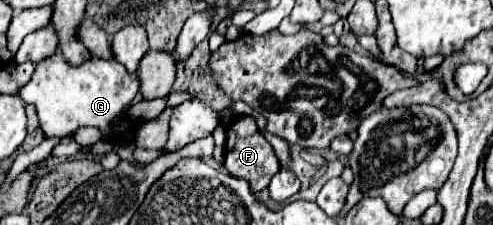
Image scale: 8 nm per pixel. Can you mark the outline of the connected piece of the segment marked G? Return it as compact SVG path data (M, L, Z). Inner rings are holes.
M57 53L45 59L45 67L37 65L33 79L19 89L19 97L25 103L33 103L37 107L39 123L47 137L71 135L81 125L99 127L111 135L117 133L123 137L133 137L135 127L129 119L125 119L125 107L137 91L137 73L127 73L121 63L91 57L79 67L71 67Z

